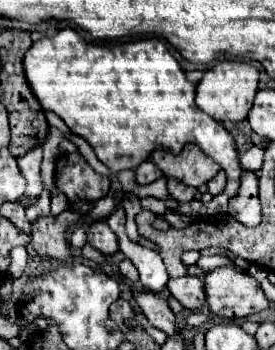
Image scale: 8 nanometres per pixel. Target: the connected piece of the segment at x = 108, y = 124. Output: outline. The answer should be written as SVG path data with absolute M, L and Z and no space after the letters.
M62 28L52 38L40 38L30 46L30 50L24 56L24 72L42 108L58 114L66 122L72 134L82 136L94 148L100 162L118 160L122 156L146 160L154 150L160 150L160 148L172 154L180 154L184 144L188 142L202 146L202 152L210 156L214 162L218 162L226 172L224 198L212 198L212 202L206 206L208 214L210 216L226 214L228 200L238 194L240 176L242 176L236 142L220 122L216 122L212 116L208 116L196 106L194 102L196 86L186 80L183 69L176 62L176 58L168 52L162 40L148 38L148 40L136 40L136 42L124 42L122 46L120 44L100 46L100 44L86 42L72 28Z

